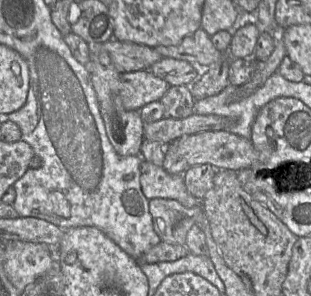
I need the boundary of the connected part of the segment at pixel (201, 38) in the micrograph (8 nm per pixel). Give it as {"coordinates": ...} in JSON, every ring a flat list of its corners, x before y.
{"coordinates":[[199,28,177,45,162,45,154,49,162,58,185,60,201,71,212,67,224,56,224,53,215,48,210,37,203,28]]}

